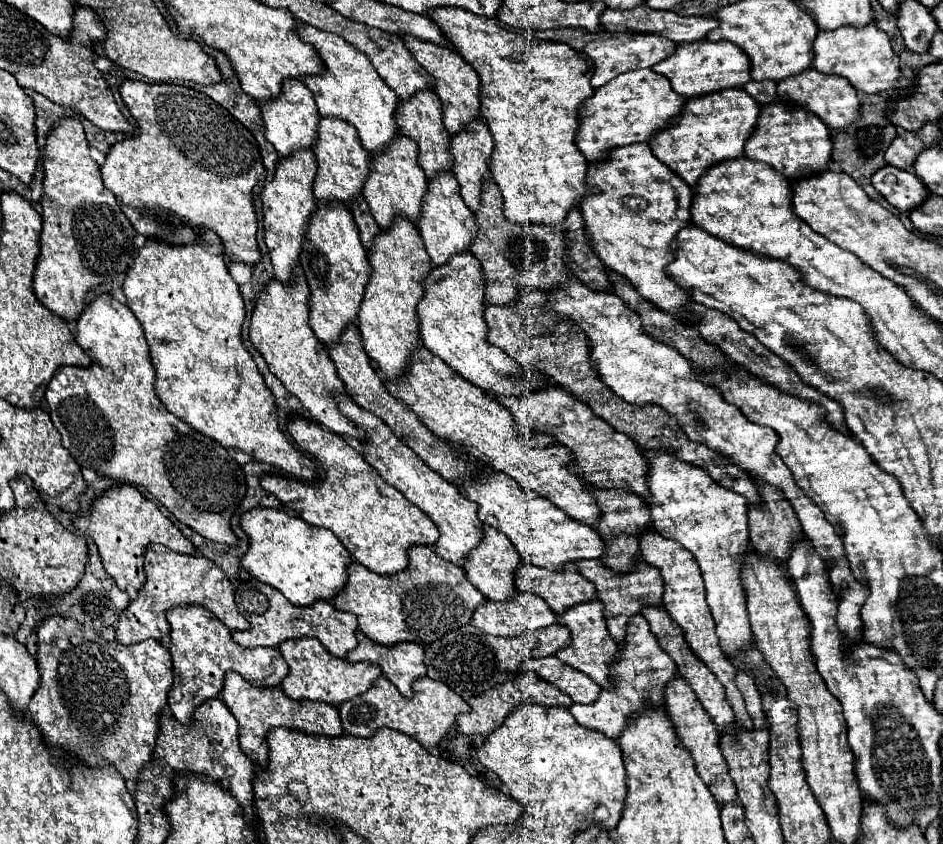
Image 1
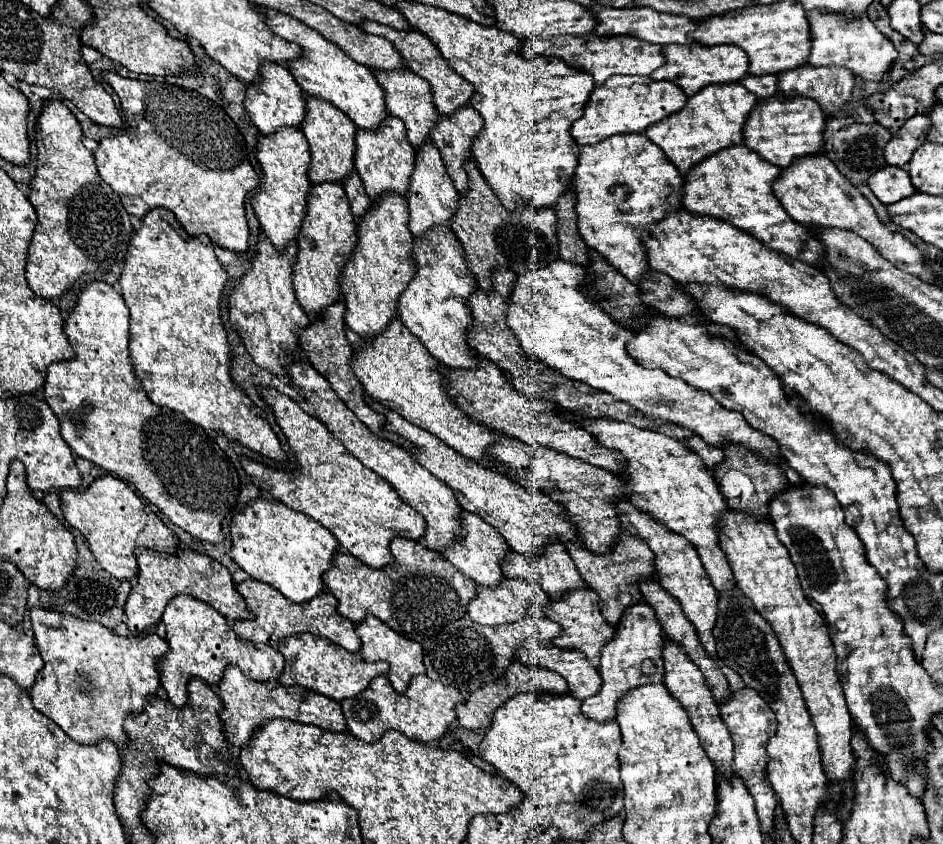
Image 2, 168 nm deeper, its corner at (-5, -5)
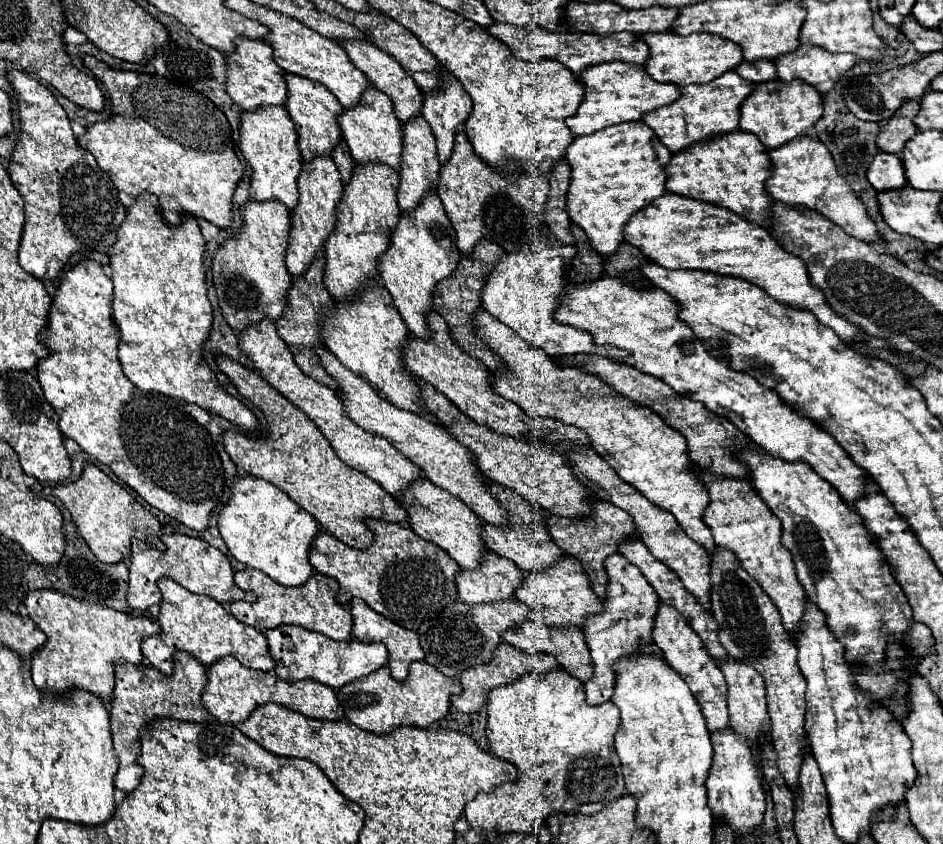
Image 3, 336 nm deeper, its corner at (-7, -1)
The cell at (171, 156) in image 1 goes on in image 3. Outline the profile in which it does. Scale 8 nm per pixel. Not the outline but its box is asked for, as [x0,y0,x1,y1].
[76,56,244,228]

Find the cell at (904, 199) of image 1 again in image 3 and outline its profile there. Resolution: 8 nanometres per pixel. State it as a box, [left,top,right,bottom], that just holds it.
[866,152,906,192]

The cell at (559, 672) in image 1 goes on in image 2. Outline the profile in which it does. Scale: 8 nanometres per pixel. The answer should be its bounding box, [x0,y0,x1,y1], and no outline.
[516,642,602,700]

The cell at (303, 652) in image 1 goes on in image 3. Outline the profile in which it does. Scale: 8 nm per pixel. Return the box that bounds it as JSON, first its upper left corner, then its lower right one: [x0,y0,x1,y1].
[262,624,388,690]

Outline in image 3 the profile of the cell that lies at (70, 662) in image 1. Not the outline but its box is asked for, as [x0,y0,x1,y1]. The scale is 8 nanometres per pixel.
[24,590,160,700]

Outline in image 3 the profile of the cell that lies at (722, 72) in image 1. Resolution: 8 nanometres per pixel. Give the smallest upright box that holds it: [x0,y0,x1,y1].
[640,32,742,86]

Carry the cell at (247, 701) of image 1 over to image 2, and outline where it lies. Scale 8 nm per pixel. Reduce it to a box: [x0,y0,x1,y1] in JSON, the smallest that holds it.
[218,666,346,748]

